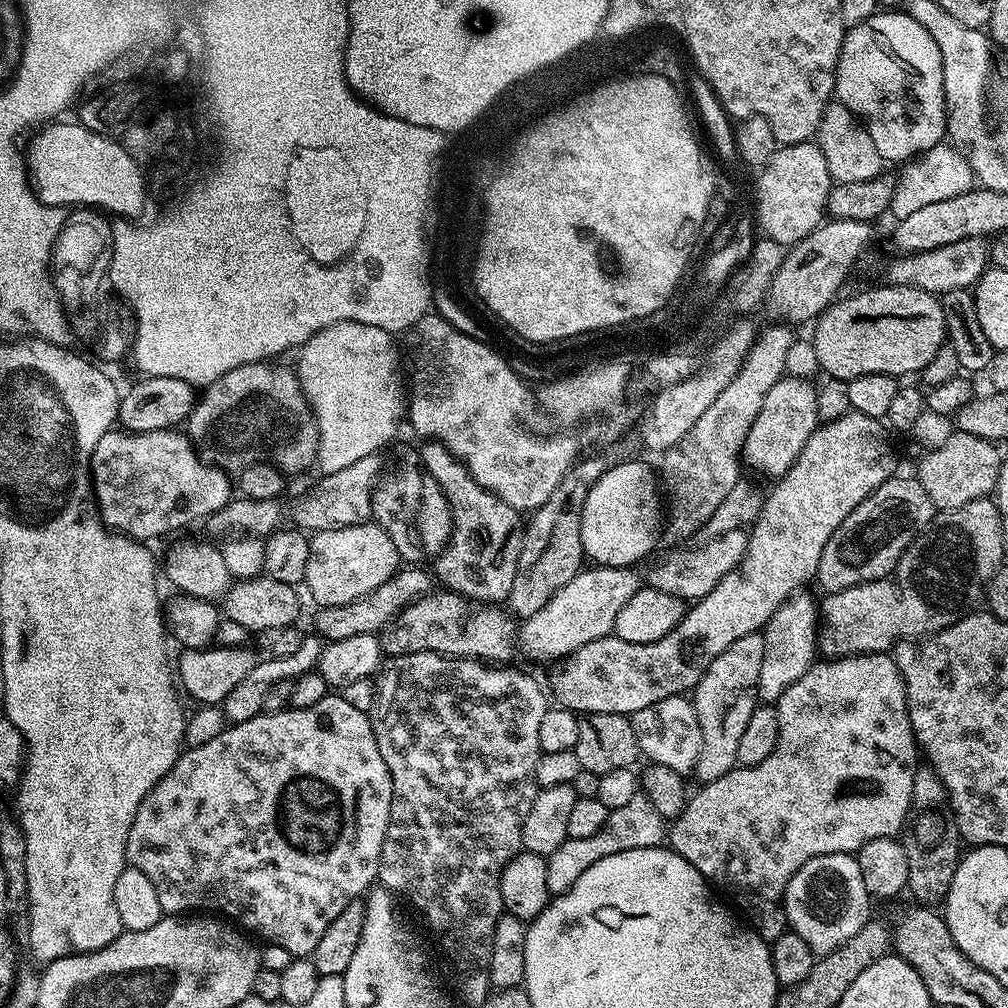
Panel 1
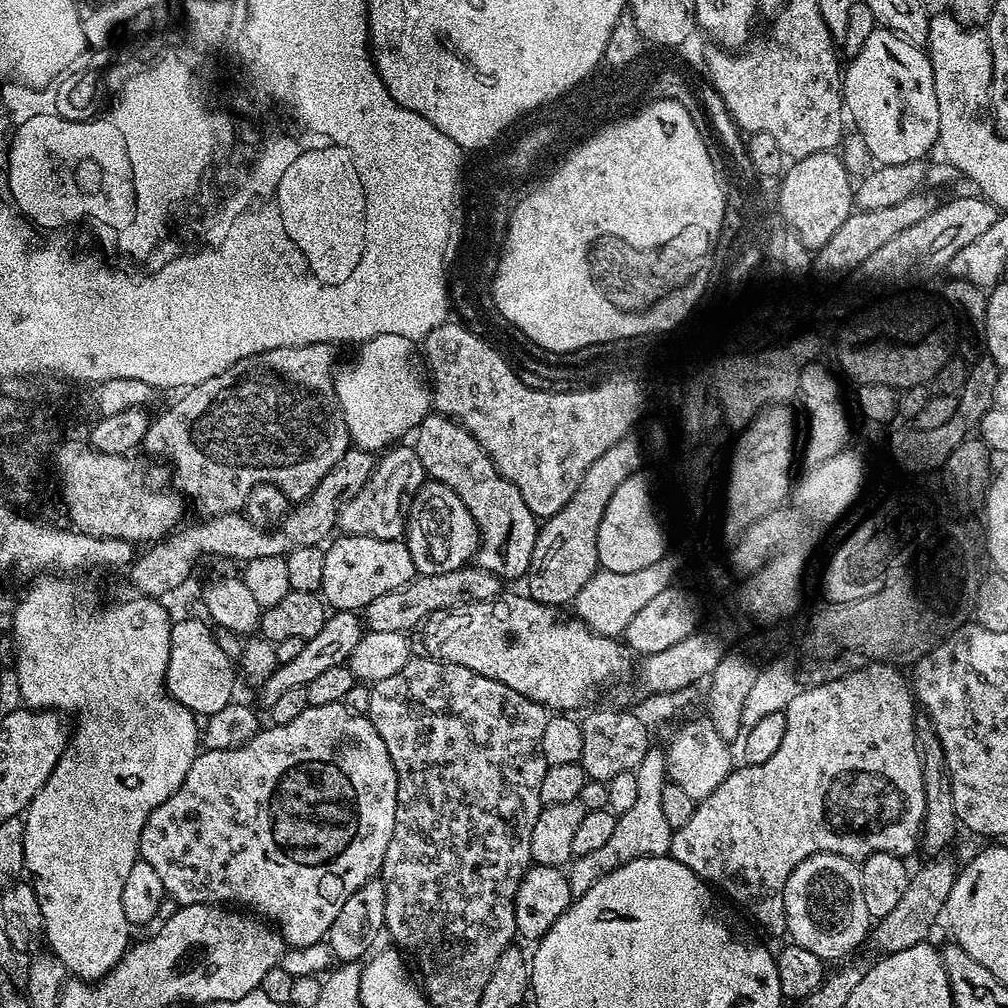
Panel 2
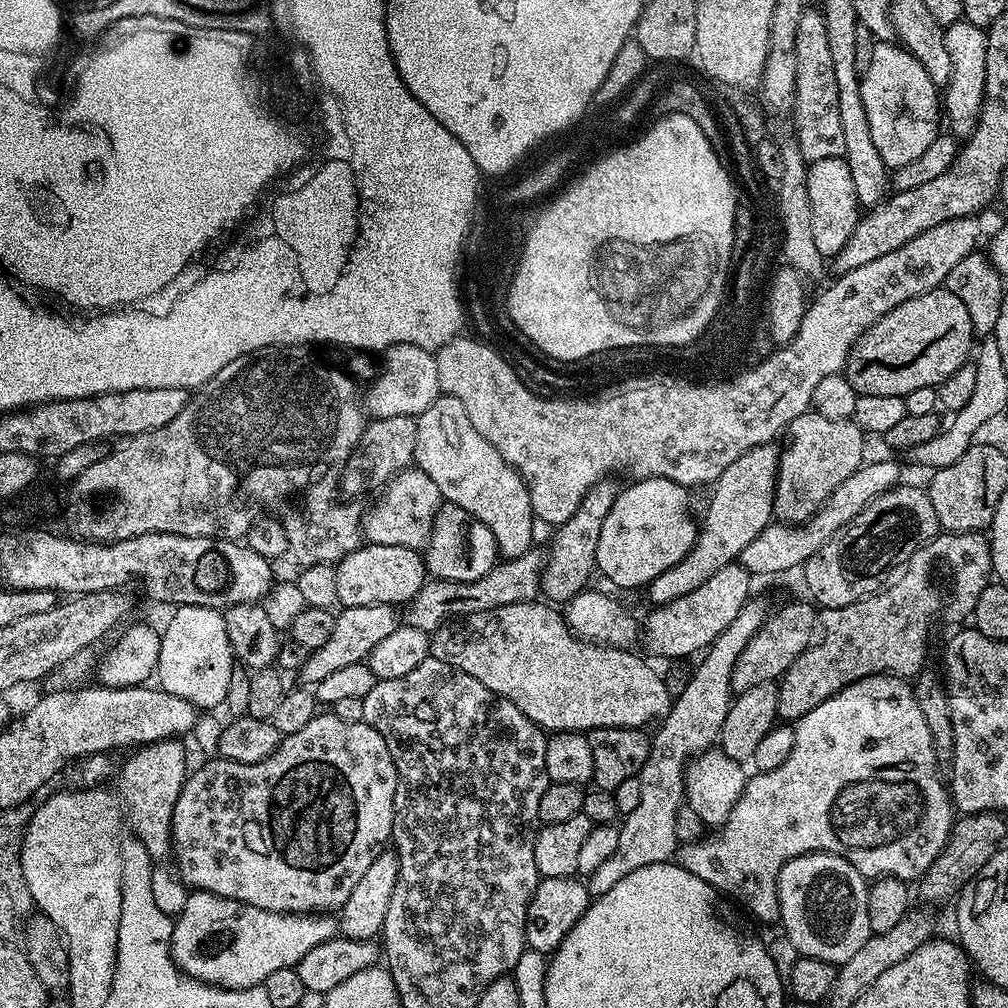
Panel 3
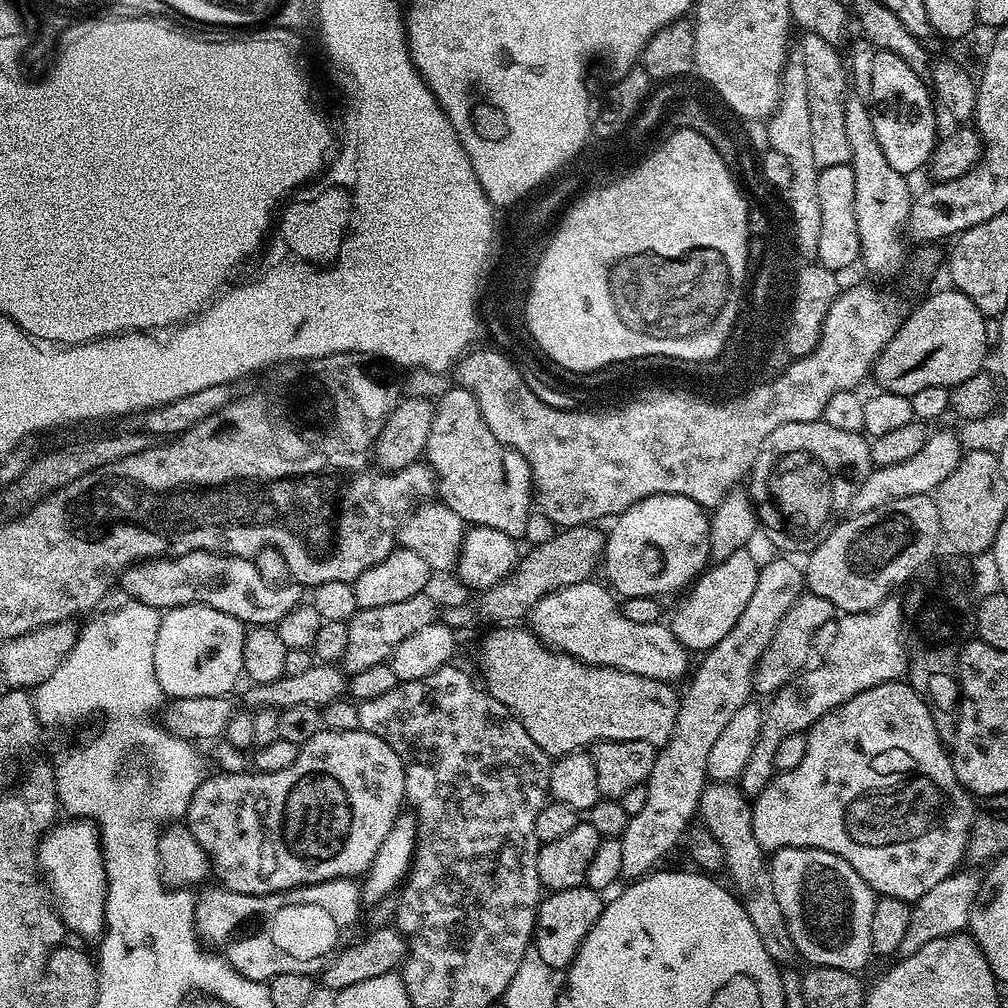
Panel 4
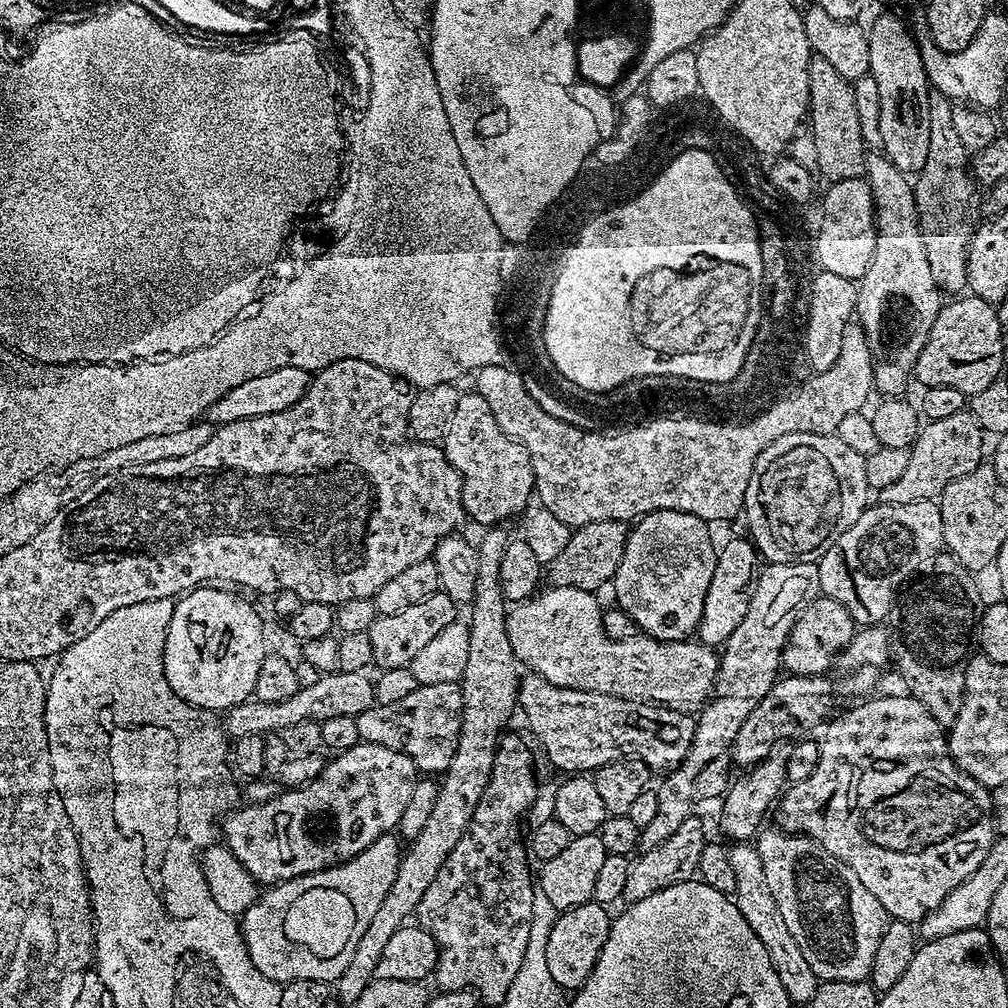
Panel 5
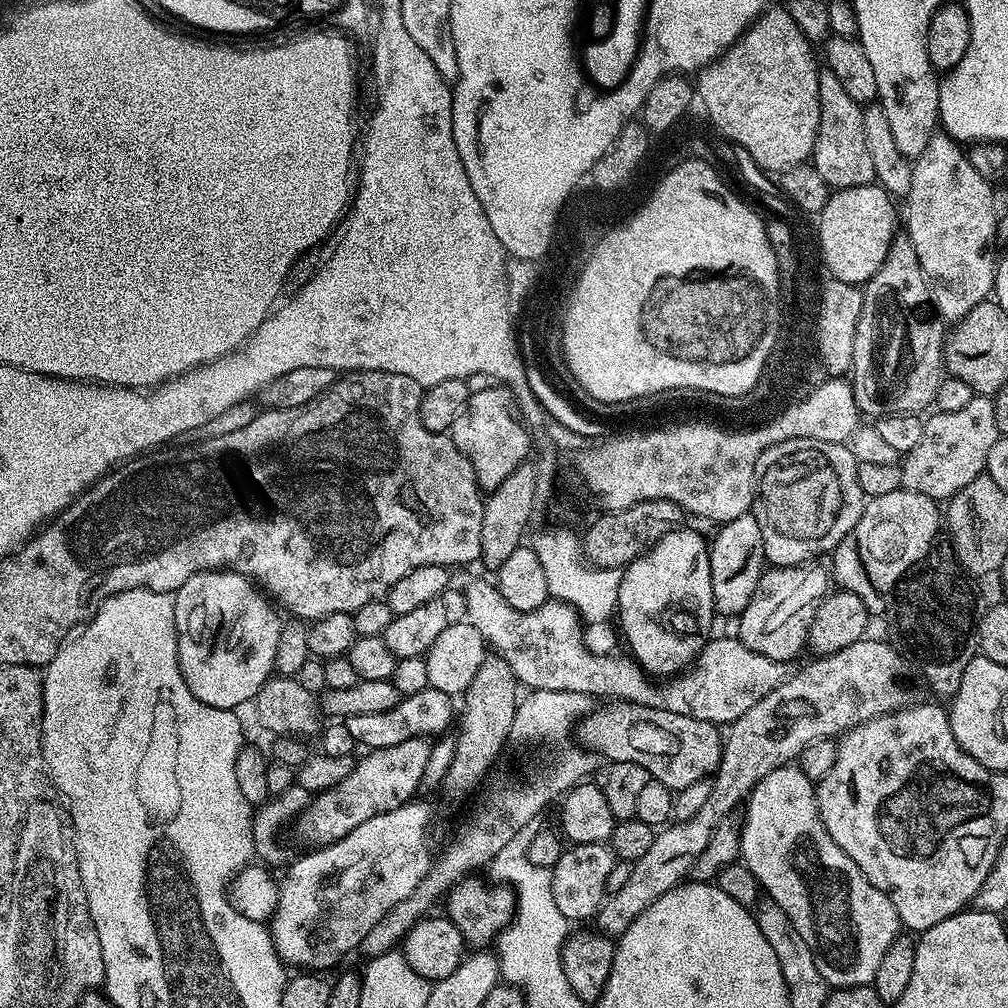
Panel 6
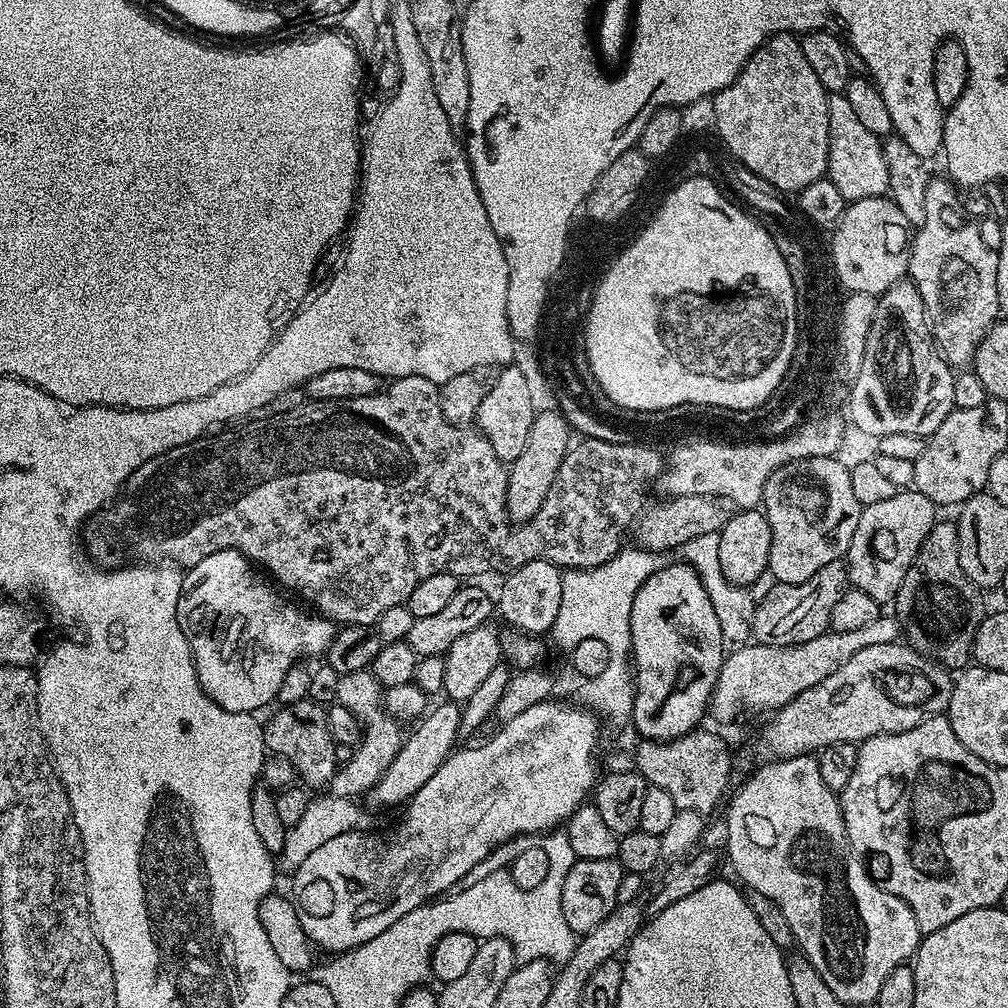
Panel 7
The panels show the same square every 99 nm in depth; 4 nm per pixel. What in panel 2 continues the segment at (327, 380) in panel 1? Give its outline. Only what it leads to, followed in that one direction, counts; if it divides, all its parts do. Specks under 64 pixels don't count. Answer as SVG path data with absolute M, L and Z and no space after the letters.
M378 334L378 338L370 338L359 345L357 352L360 353L357 354L356 360L335 369L336 403L348 429L349 441L355 447L373 454L379 453L393 442L403 441L404 435L407 432L409 435L430 414L432 393L426 379L426 368L422 363L421 353L412 352L412 348L413 341L407 340L402 334Z

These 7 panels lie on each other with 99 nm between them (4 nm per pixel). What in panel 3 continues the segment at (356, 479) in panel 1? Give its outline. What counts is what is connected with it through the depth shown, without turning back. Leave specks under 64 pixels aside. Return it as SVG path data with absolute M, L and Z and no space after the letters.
M409 466L393 476L377 496L380 497L373 502L372 509L369 512L367 509L362 516L363 539L370 544L423 549L432 536L436 515L442 507L440 491L438 486L434 486L430 474L415 466Z

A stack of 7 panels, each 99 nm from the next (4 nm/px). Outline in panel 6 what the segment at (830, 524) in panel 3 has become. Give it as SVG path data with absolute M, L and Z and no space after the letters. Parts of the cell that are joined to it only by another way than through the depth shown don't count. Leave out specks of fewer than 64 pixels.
M973 395L970 403L962 406L962 410L950 410L943 413L942 419L944 419L944 424L925 423L918 446L914 446L914 450L907 452L900 464L903 488L914 494L926 494L926 498L937 502L951 500L954 494L958 494L958 490L962 490L964 486L970 486L974 478L985 475L990 450L994 442L998 442L1001 438L998 418L994 416L994 402L987 396Z

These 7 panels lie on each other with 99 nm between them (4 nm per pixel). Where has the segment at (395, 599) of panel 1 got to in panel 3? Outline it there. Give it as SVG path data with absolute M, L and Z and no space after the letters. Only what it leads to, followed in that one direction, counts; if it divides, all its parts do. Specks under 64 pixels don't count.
M530 550L521 556L513 556L498 562L482 578L474 582L450 582L429 579L406 605L406 623L426 633L433 633L449 620L469 616L475 612L489 612L500 606L535 601L541 595L540 577L544 574L546 556L543 551Z

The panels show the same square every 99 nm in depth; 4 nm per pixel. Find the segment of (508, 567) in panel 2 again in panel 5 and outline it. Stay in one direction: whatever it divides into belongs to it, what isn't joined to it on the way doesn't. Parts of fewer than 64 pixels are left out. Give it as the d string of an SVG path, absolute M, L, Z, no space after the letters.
M475 390L465 391L458 398L458 406L454 406L454 415L450 417L450 426L446 426L442 437L442 447L450 466L460 474L460 501L469 521L477 520L483 526L500 526L513 516L519 517L534 496L536 479L532 473L532 456L514 438L510 438L494 422L494 414L490 414L490 406L486 406L486 398L482 398Z

